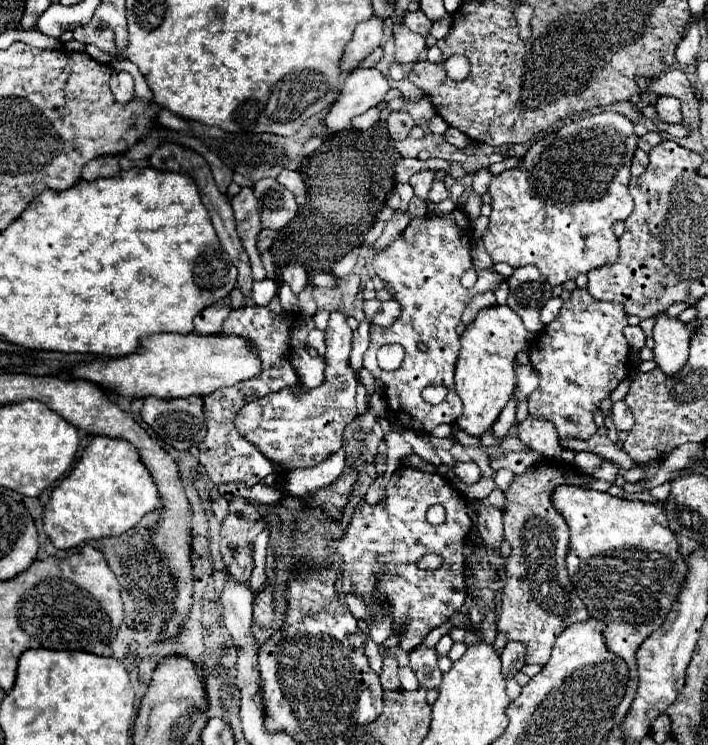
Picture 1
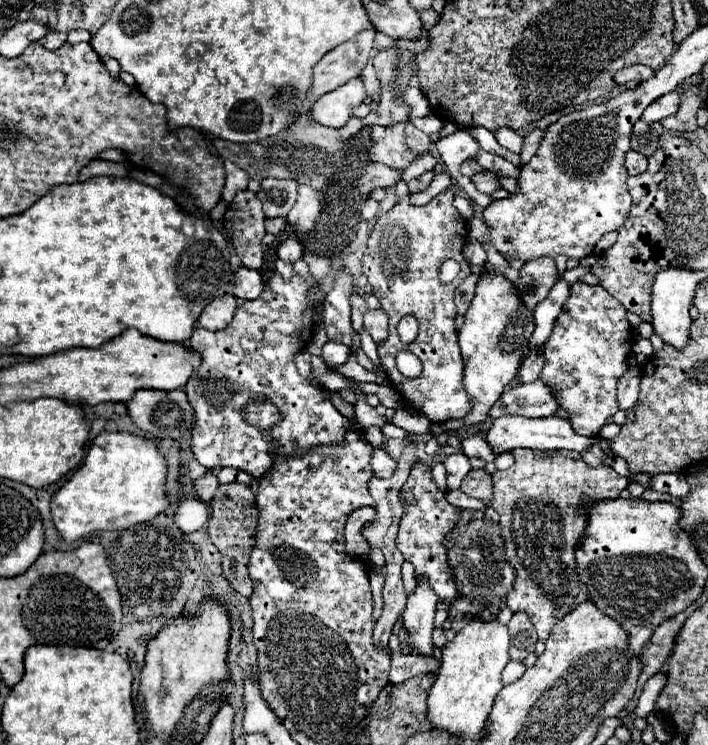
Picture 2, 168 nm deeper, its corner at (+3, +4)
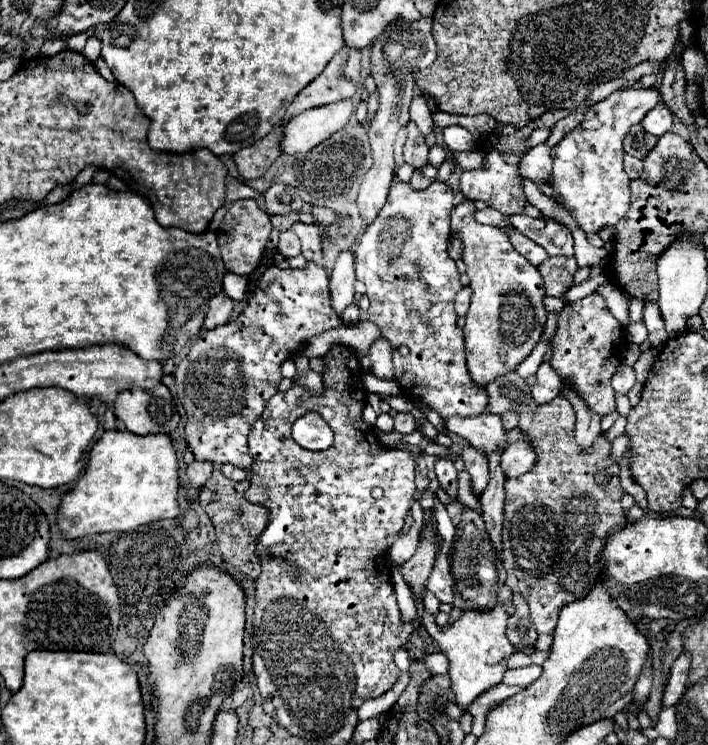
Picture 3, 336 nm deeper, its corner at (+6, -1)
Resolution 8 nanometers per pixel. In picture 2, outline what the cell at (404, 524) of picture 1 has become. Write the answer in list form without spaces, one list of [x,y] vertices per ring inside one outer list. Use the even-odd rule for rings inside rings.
[[[415,465],[411,469],[411,475],[405,483],[405,493],[413,493],[417,497],[417,505],[409,505],[403,513],[399,535],[397,535],[397,547],[403,553],[407,561],[415,565],[415,573],[425,575],[431,581],[433,591],[437,591],[439,599],[453,601],[455,597],[455,581],[453,573],[447,561],[447,549],[445,549],[445,535],[455,527],[459,519],[459,511],[447,503],[445,495],[435,487],[431,469],[425,465]]]

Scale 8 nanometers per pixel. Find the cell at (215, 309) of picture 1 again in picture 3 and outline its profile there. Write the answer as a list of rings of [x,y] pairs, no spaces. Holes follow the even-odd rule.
[[[226,294],[214,296],[210,300],[210,308],[208,308],[208,314],[206,314],[206,320],[204,320],[204,328],[214,330],[214,328],[226,324],[232,316],[232,310],[234,310],[234,302]]]

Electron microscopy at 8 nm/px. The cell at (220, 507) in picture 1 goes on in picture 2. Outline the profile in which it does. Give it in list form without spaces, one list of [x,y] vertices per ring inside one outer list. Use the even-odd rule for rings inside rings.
[[[207,471],[207,473],[201,475],[199,479],[195,479],[193,485],[195,485],[197,497],[199,497],[203,503],[211,503],[213,493],[215,493],[215,487],[219,485],[219,481],[217,481],[217,475],[215,475],[213,471]]]

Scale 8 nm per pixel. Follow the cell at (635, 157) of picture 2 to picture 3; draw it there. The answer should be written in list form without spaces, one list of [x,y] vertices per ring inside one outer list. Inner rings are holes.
[[[624,156],[624,170],[628,174],[630,180],[638,180],[640,174],[642,174],[642,160],[634,158],[634,156]]]

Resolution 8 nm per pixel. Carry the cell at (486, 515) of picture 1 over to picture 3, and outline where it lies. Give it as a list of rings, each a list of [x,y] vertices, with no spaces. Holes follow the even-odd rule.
[[[464,448],[462,460],[464,460],[464,464],[466,464],[466,472],[468,472],[470,478],[472,478],[472,488],[470,488],[470,492],[472,492],[474,496],[480,496],[480,494],[486,490],[488,480],[490,480],[490,478],[488,478],[488,460],[486,460],[486,456],[480,454],[480,450],[476,450],[476,448]]]

